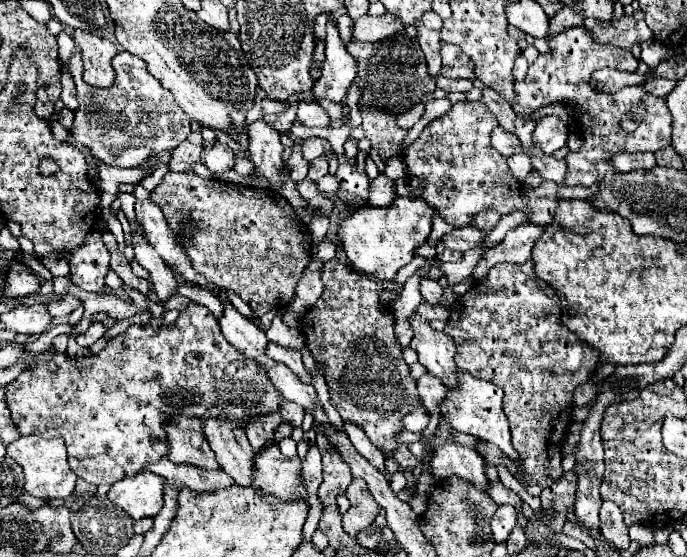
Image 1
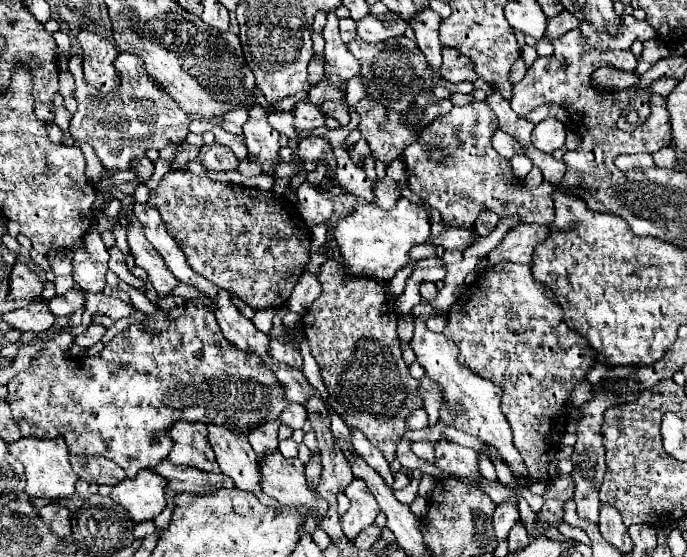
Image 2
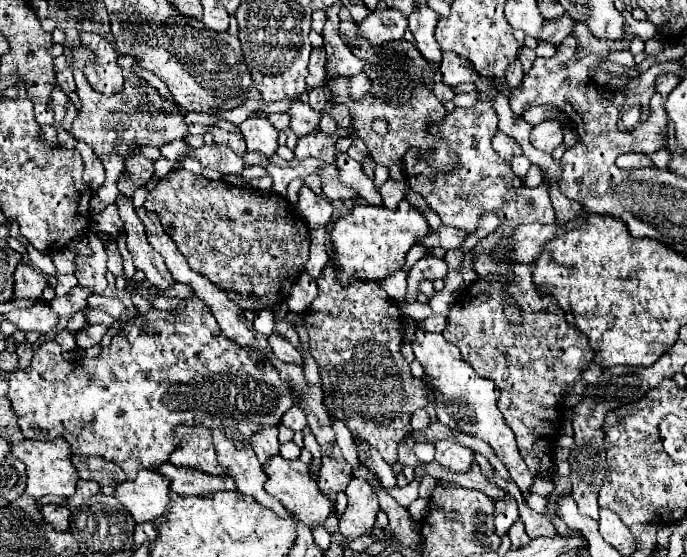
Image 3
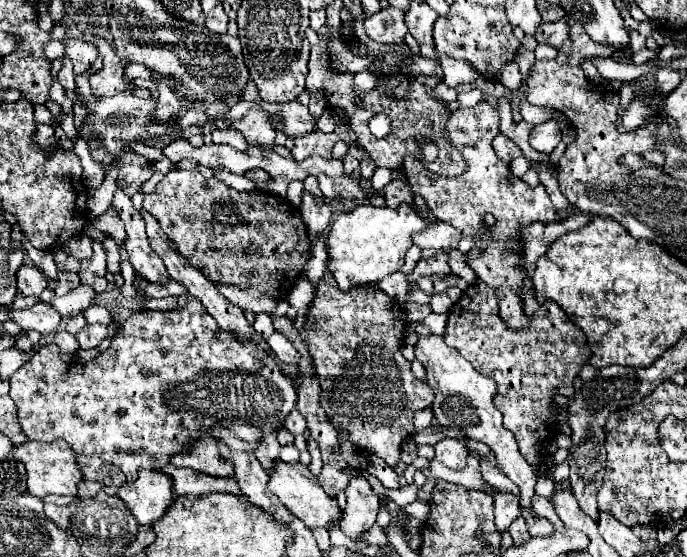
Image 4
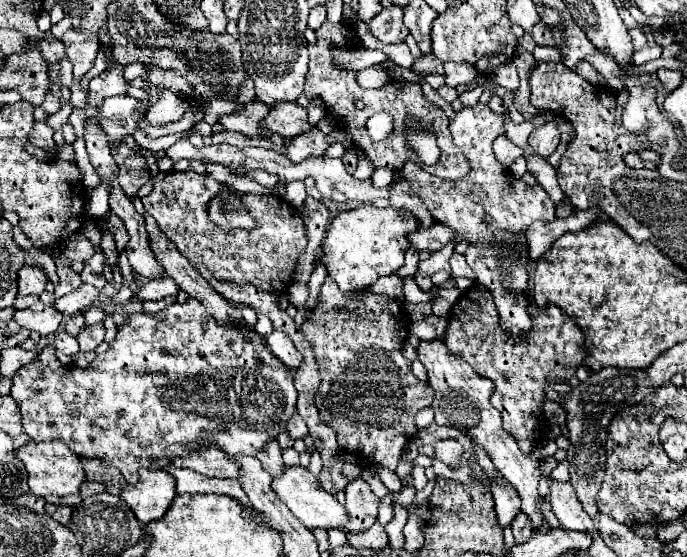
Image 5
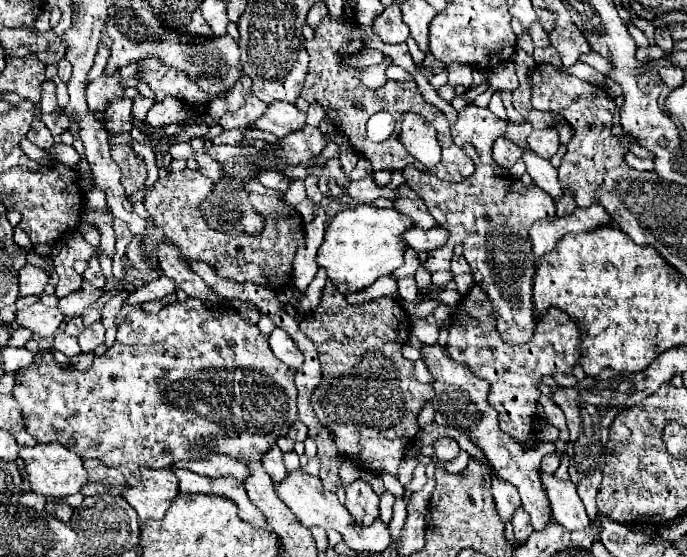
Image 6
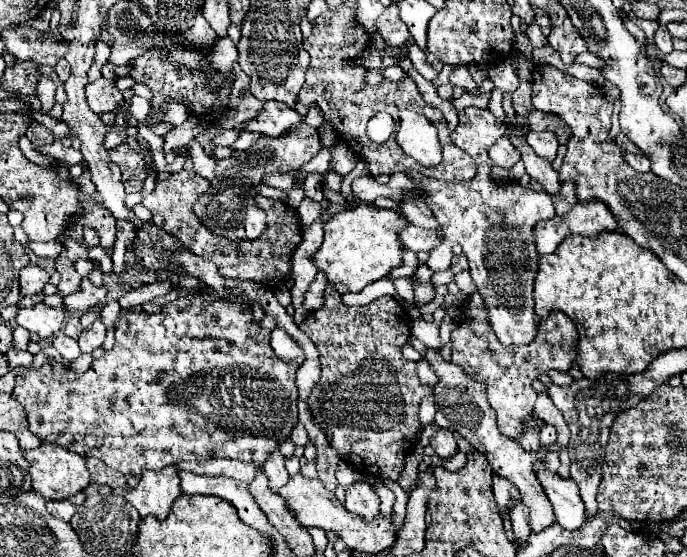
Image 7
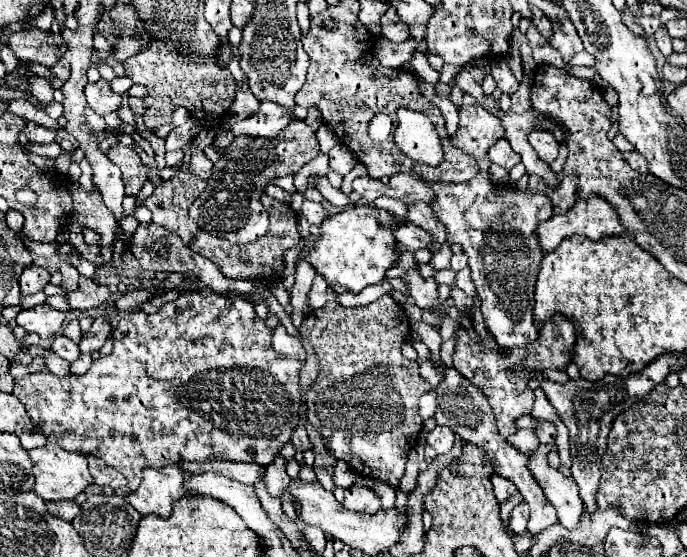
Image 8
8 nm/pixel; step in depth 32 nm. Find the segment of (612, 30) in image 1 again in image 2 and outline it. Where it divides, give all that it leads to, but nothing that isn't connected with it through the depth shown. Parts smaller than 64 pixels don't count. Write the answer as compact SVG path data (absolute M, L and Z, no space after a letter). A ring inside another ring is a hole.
M624 14L622 16L622 24L618 26L616 34L600 34L589 21L583 21L580 24L580 32L588 38L590 46L598 48L598 50L629 50L632 42L636 40L634 28L630 26L630 22L636 22L632 16Z

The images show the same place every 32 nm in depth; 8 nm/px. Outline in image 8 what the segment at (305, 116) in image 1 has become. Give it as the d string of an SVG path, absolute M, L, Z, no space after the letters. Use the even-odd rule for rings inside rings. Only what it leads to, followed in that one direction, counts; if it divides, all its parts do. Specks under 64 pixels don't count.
M264 100L260 110L254 116L234 124L230 130L236 136L248 134L248 136L270 138L270 136L276 136L276 132L284 130L284 126L288 126L290 122L294 122L294 112L280 108L280 104L276 104L276 102Z

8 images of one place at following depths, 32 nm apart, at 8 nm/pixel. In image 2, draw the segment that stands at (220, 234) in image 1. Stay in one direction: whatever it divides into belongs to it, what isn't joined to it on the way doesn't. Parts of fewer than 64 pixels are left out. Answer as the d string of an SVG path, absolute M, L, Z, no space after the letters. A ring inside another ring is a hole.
M170 170L160 180L160 184L150 190L148 204L160 210L168 232L178 240L188 258L188 264L198 274L202 274L216 286L234 292L254 310L276 310L290 300L296 280L300 280L306 264L310 262L310 228L282 198L278 200L276 208L266 210L264 194L274 192L244 188L240 184L214 182L210 178L200 178L188 170Z

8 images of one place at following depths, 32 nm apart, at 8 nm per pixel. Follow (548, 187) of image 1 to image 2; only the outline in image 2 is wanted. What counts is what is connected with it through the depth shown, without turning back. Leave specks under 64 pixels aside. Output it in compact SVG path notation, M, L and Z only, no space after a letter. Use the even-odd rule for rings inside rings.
M486 102L454 106L446 116L436 118L422 130L420 138L404 150L410 190L430 208L436 208L450 226L472 228L476 216L484 208L498 212L500 218L518 214L522 222L554 222L552 192L562 192L562 188L546 180L538 188L526 188L514 178L508 160L504 160L490 144L496 128L496 114ZM436 150L442 152L440 162L432 158Z

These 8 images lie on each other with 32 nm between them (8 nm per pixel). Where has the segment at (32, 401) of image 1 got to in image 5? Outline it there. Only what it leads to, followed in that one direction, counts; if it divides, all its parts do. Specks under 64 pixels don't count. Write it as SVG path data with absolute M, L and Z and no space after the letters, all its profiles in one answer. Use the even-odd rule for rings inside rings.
M188 298L182 306L180 304L172 304L172 306L168 306L162 312L134 312L134 314L130 314L118 326L118 334L116 334L114 342L110 344L110 350L106 350L104 354L98 354L88 368L78 368L74 364L64 366L54 354L56 354L54 346L42 348L42 352L30 364L22 366L12 376L12 392L10 392L10 396L16 400L16 404L20 408L24 432L34 442L64 440L68 444L68 448L72 452L76 452L78 456L100 458L106 464L116 466L124 474L128 484L136 484L140 468L160 470L166 464L170 464L176 456L188 456L192 450L196 450L198 446L202 446L208 440L216 442L228 454L248 454L248 456L254 456L264 446L264 442L268 438L278 436L282 430L286 430L286 422L288 422L288 418L296 410L296 388L292 384L292 372L280 360L276 360L276 356L272 356L272 352L266 346L266 340L262 336L258 336L254 330L250 330L250 332L240 330L236 324L220 326L206 312L206 308L200 304L200 300L196 300L196 298Z

